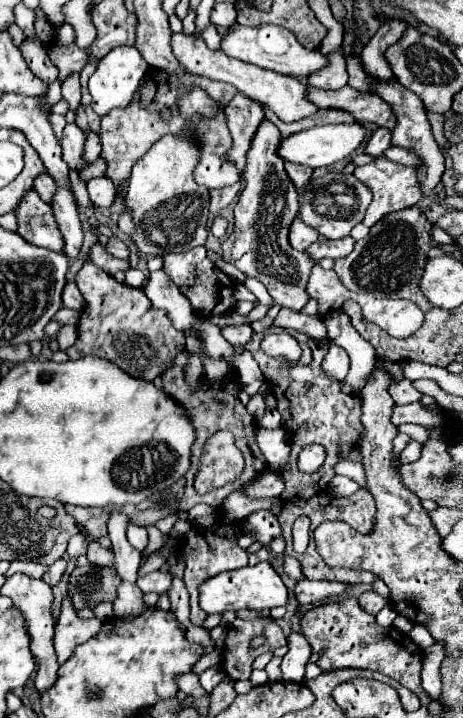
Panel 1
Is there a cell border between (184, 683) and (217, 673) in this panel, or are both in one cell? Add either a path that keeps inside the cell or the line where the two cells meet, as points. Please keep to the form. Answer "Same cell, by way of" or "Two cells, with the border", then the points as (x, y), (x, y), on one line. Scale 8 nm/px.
Two cells, with the border (198, 674), (199, 681), (201, 682), (203, 689), (205, 689), (205, 691), (207, 691), (208, 694)

